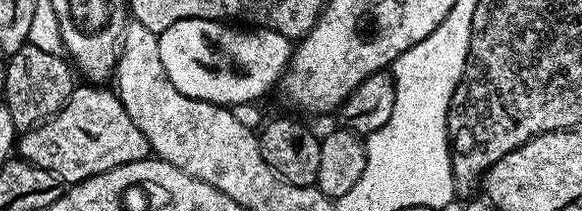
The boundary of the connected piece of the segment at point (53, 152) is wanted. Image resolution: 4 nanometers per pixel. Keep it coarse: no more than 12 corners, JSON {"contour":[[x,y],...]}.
{"contour":[[73,88],[18,137],[19,160],[64,183],[145,160],[111,88]]}

